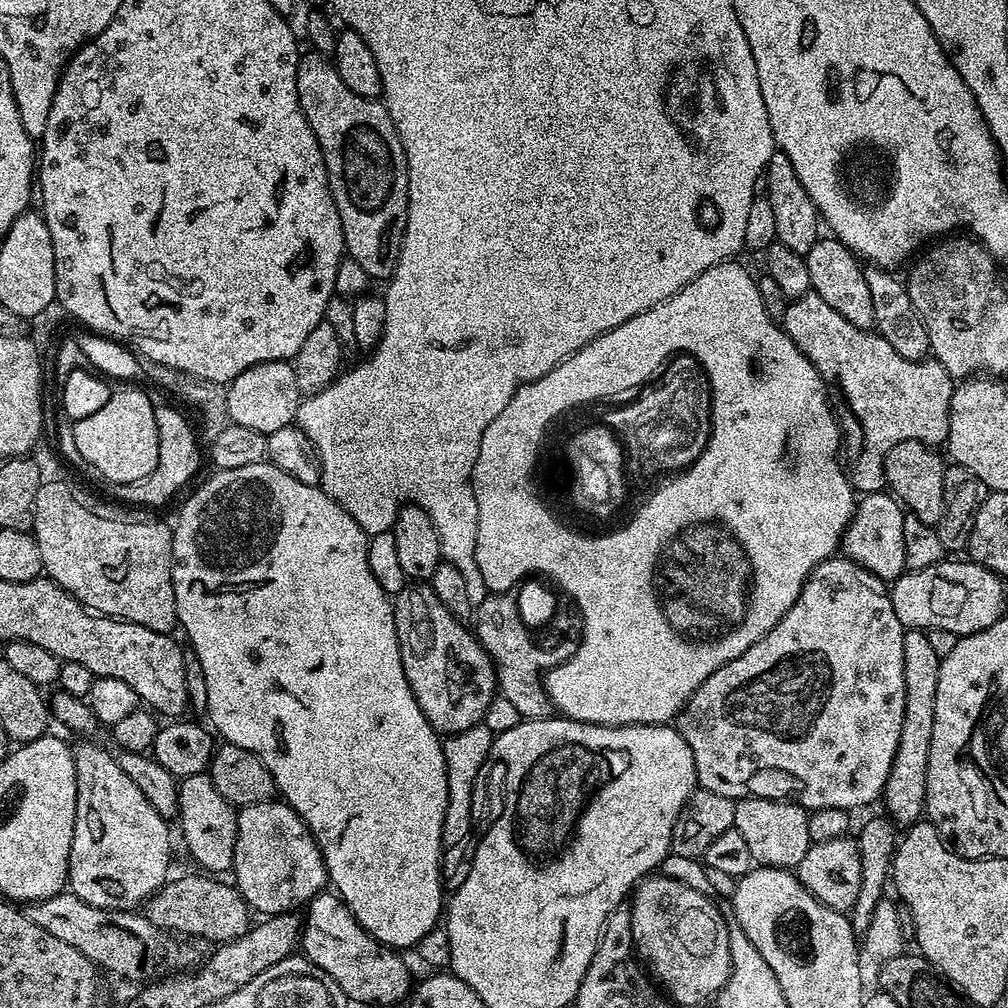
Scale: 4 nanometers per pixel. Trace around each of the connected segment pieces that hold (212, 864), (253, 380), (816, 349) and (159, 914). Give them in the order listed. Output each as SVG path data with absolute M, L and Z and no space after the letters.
M199 772L193 776L185 776L179 781L178 806L180 814L178 825L184 835L184 844L188 852L201 864L203 871L208 874L227 873L232 866L234 858L234 846L238 834L238 822L236 821L237 809L218 790L214 790L214 782L211 776Z
M271 360L250 366L250 370L242 370L242 374L227 385L227 390L229 421L246 426L246 430L258 430L265 434L282 430L282 426L293 423L302 403L298 378L294 378L294 370L287 360Z
M813 291L789 303L782 327L794 346L798 346L802 355L816 367L825 385L832 387L833 384L840 391L860 427L861 437L852 440L860 453L846 468L857 493L885 491L884 456L898 446L898 442L917 440L929 446L940 446L947 441L954 381L937 360L902 358L879 332L846 322L838 310Z
M190 874L165 881L164 886L146 900L142 914L161 931L173 932L182 936L200 936L211 943L221 944L236 940L248 932L252 925L252 914L233 885L218 882L206 874Z

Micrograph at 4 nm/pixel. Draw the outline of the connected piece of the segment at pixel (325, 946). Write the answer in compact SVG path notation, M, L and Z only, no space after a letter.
M325 890L317 894L308 905L302 920L299 947L314 966L326 970L338 986L342 986L349 1001L360 1004L403 1005L414 987L414 979L408 973L408 964L395 948L387 948L378 942L354 918L335 891Z

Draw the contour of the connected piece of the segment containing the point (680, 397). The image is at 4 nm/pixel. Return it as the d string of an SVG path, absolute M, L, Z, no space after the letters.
M677 354L632 398L629 404L610 409L602 420L626 449L631 479L633 476L640 484L655 485L669 474L683 472L707 446L712 430L712 383L693 356Z

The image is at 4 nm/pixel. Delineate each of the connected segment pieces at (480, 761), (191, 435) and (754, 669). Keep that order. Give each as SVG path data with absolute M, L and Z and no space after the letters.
M487 723L475 724L461 732L453 732L443 741L444 757L446 758L446 818L442 822L442 842L445 849L456 848L472 832L472 807L476 804L476 783L480 780L480 771L484 763L489 763L492 755L494 732L487 728Z
M162 402L156 404L154 422L158 426L158 466L154 466L145 480L111 485L110 491L114 499L125 500L128 504L164 504L175 492L182 491L184 487L187 489L197 479L195 476L200 468L201 441L197 429L195 432L191 422L179 412L181 409L176 408Z
M833 558L822 561L810 575L808 580L802 586L802 590L798 594L798 598L794 602L794 606L790 606L790 610L786 610L776 625L774 625L768 633L762 638L758 638L758 642L754 642L754 646L750 646L750 650L746 650L746 654L742 654L738 658L734 658L730 662L726 662L726 666L722 666L718 670L714 670L714 674L710 674L710 678L706 678L706 682L702 682L702 686L698 686L698 690L688 699L684 709L680 711L678 717L678 727L682 738L686 738L686 746L690 746L690 750L694 754L694 766L696 767L697 785L706 790L714 790L714 794L722 794L728 796L731 800L739 800L747 796L761 796L764 800L783 800L785 798L792 801L793 804L799 804L805 810L817 812L823 808L843 808L845 810L853 810L852 808L864 808L867 804L872 804L881 799L884 795L884 787L886 786L886 778L890 774L890 766L894 762L894 754L898 750L898 738L902 738L902 714L906 706L906 694L908 693L908 683L904 677L904 634L905 626L902 622L898 622L898 614L894 614L894 606L890 595L890 588L883 580L879 580L874 574L870 574L870 570L866 570L860 564L854 563L847 558Z

